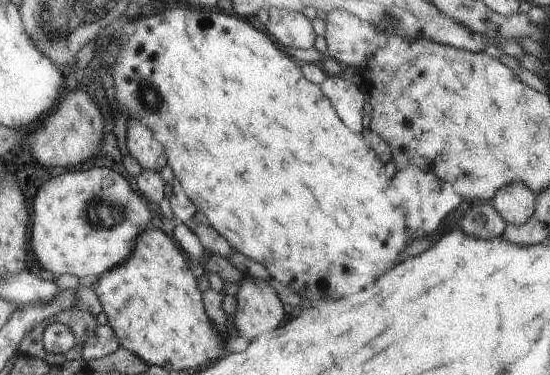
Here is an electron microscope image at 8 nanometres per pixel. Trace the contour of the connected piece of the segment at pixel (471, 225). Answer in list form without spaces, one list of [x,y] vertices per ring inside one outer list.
[[[480,203],[470,207],[460,221],[461,230],[466,235],[487,240],[500,236],[506,226],[505,219],[491,203]]]

